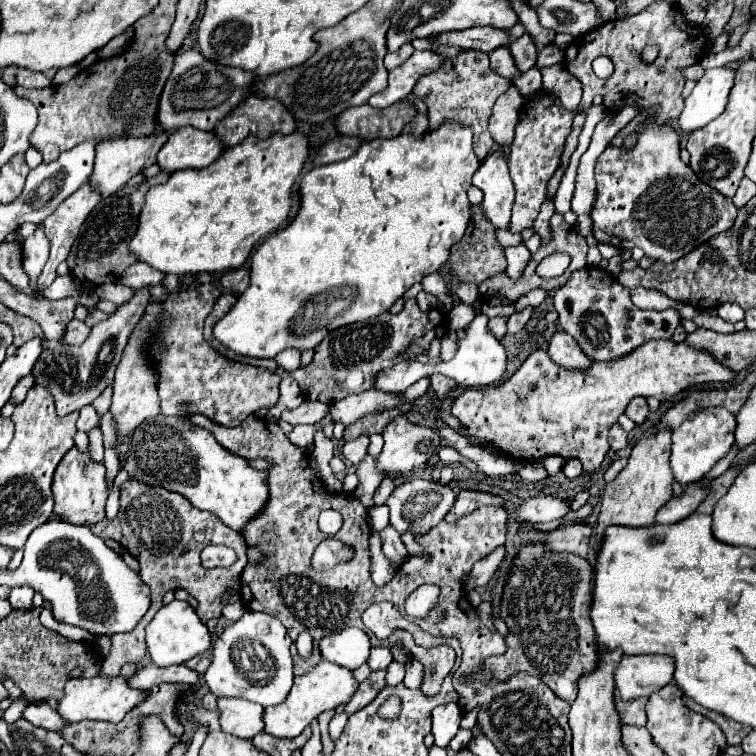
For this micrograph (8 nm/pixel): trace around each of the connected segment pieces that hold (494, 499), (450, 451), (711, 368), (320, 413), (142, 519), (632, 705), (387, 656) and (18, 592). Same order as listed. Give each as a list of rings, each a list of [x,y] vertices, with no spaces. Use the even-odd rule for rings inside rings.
[[[463,490],[459,494],[459,498],[455,500],[453,504],[453,514],[447,514],[445,520],[447,522],[455,522],[463,516],[467,516],[469,512],[473,512],[475,508],[483,506],[483,504],[495,504],[495,506],[503,506],[503,500],[499,496],[491,496],[491,494],[483,494],[483,492],[469,492],[469,490]]]
[[[452,447],[441,448],[438,452],[438,456],[440,458],[440,461],[446,465],[451,465],[459,462],[463,464],[463,466],[465,466],[469,472],[473,472],[473,474],[475,474],[475,472],[479,472],[479,468],[477,468],[477,464],[475,464],[473,460],[469,460],[469,458],[462,456]]]
[[[649,340],[643,344],[643,348],[637,348],[637,352],[631,352],[631,356],[625,356],[623,360],[615,360],[615,364],[599,364],[595,362],[591,366],[591,372],[563,372],[563,368],[555,368],[551,364],[551,358],[547,352],[533,352],[521,368],[507,378],[499,386],[491,386],[485,390],[465,390],[459,394],[453,402],[451,414],[463,424],[465,432],[463,436],[471,444],[489,444],[495,450],[499,450],[505,458],[517,460],[517,462],[537,462],[545,460],[549,456],[561,456],[567,460],[579,460],[583,464],[583,472],[593,472],[601,466],[605,454],[609,452],[607,444],[607,432],[617,422],[617,418],[625,412],[629,402],[637,396],[643,398],[657,398],[659,402],[671,402],[679,392],[697,386],[697,384],[731,384],[737,378],[737,372],[727,368],[725,364],[719,364],[707,350],[695,350],[687,342],[675,344],[673,340]]]
[[[305,400],[295,410],[285,410],[283,412],[283,420],[289,422],[291,426],[297,426],[297,424],[317,424],[319,420],[325,418],[325,414],[329,413],[329,406],[323,404],[323,402],[311,402],[311,400]]]
[[[127,480],[121,484],[121,508],[115,520],[101,520],[99,524],[91,526],[93,534],[101,538],[117,540],[127,552],[131,552],[137,562],[141,564],[141,578],[151,588],[151,608],[143,616],[143,620],[135,626],[135,630],[127,634],[111,636],[111,654],[103,660],[99,676],[113,678],[119,674],[119,668],[125,662],[139,662],[147,654],[145,646],[145,626],[161,608],[161,598],[169,590],[183,588],[199,602],[199,618],[203,624],[211,618],[221,616],[221,594],[225,590],[235,592],[239,588],[239,574],[247,564],[247,544],[239,532],[231,532],[215,514],[197,510],[177,492],[169,492],[159,486],[147,486],[137,480]],[[209,544],[221,544],[235,550],[236,562],[227,568],[203,568],[199,554]]]
[[[615,690],[615,704],[617,704],[617,712],[623,720],[623,724],[629,726],[645,726],[645,698],[635,698],[635,700],[623,700],[619,696],[619,692]]]
[[[377,646],[377,648],[371,648],[371,654],[367,658],[367,664],[371,670],[383,670],[387,668],[389,664],[393,662],[393,656],[391,656],[391,650],[385,648],[385,646]]]
[[[17,586],[11,590],[11,596],[9,596],[9,604],[13,608],[21,608],[21,610],[31,610],[33,608],[33,596],[35,596],[35,590],[31,586]]]

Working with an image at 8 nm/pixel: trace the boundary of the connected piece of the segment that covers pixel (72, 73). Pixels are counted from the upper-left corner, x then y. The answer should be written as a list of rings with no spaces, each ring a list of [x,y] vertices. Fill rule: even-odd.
[[[69,66],[67,68],[58,69],[53,78],[52,84],[55,86],[65,84],[74,78],[77,74],[78,68],[76,66]]]

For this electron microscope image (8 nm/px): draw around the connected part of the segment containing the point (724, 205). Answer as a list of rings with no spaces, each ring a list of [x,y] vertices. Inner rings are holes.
[[[649,124],[631,152],[605,148],[595,164],[597,200],[591,210],[593,236],[617,248],[639,246],[649,258],[675,262],[711,236],[729,230],[737,208],[731,198],[703,184],[679,158],[679,136],[667,124]]]

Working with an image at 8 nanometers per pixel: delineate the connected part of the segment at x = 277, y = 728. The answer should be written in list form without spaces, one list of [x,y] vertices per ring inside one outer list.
[[[321,660],[307,674],[295,676],[293,688],[291,688],[289,696],[285,698],[285,702],[263,710],[265,732],[275,738],[297,738],[311,724],[311,720],[317,718],[321,712],[337,708],[339,704],[345,704],[347,700],[351,700],[351,696],[357,692],[357,688],[359,688],[357,680],[353,678],[353,674],[347,668],[339,668],[337,664]]]

